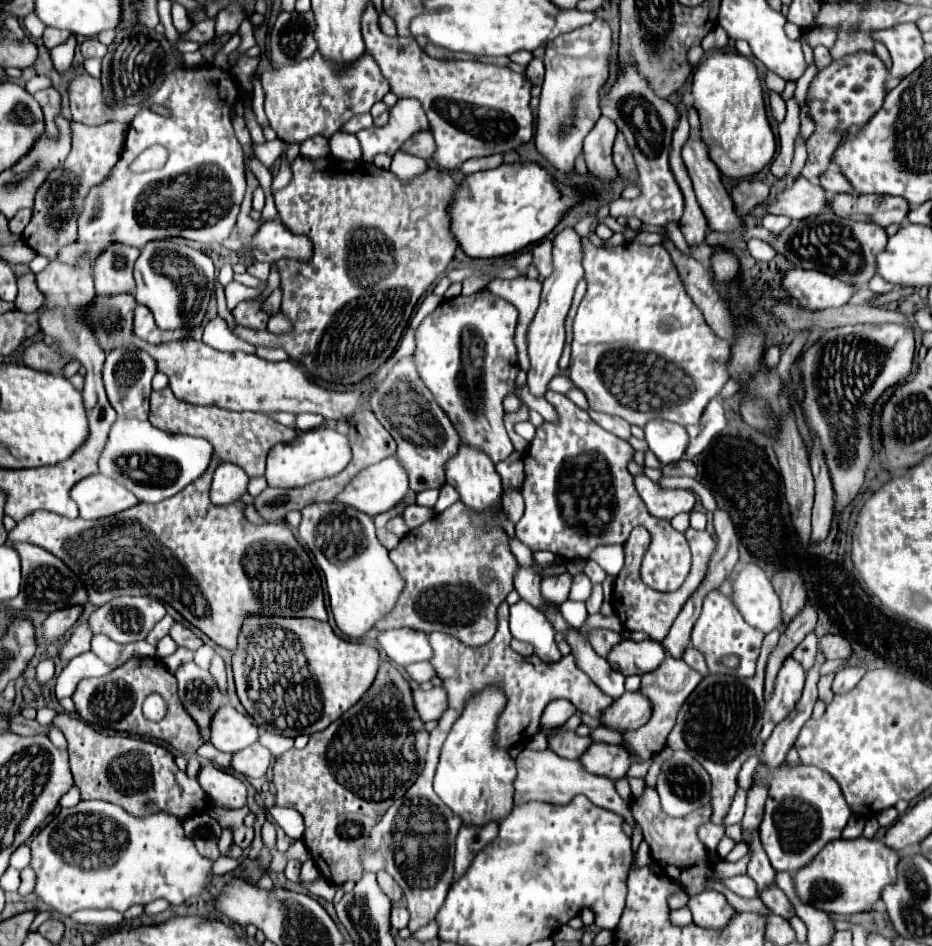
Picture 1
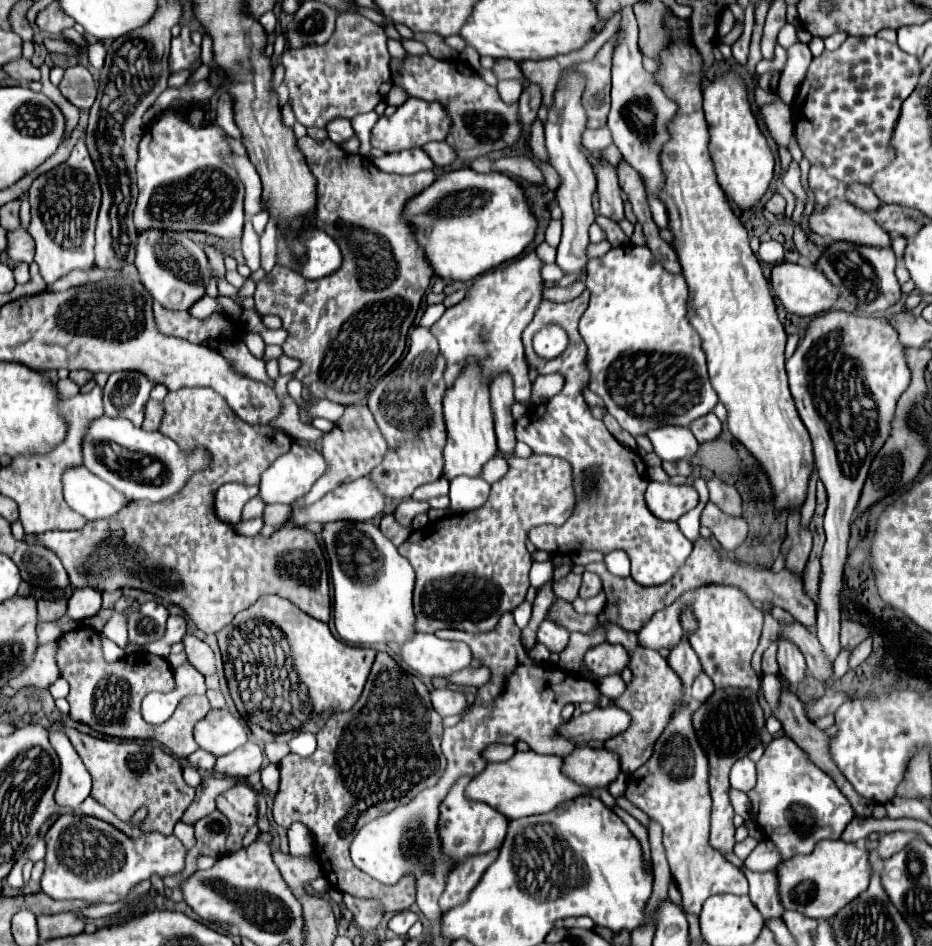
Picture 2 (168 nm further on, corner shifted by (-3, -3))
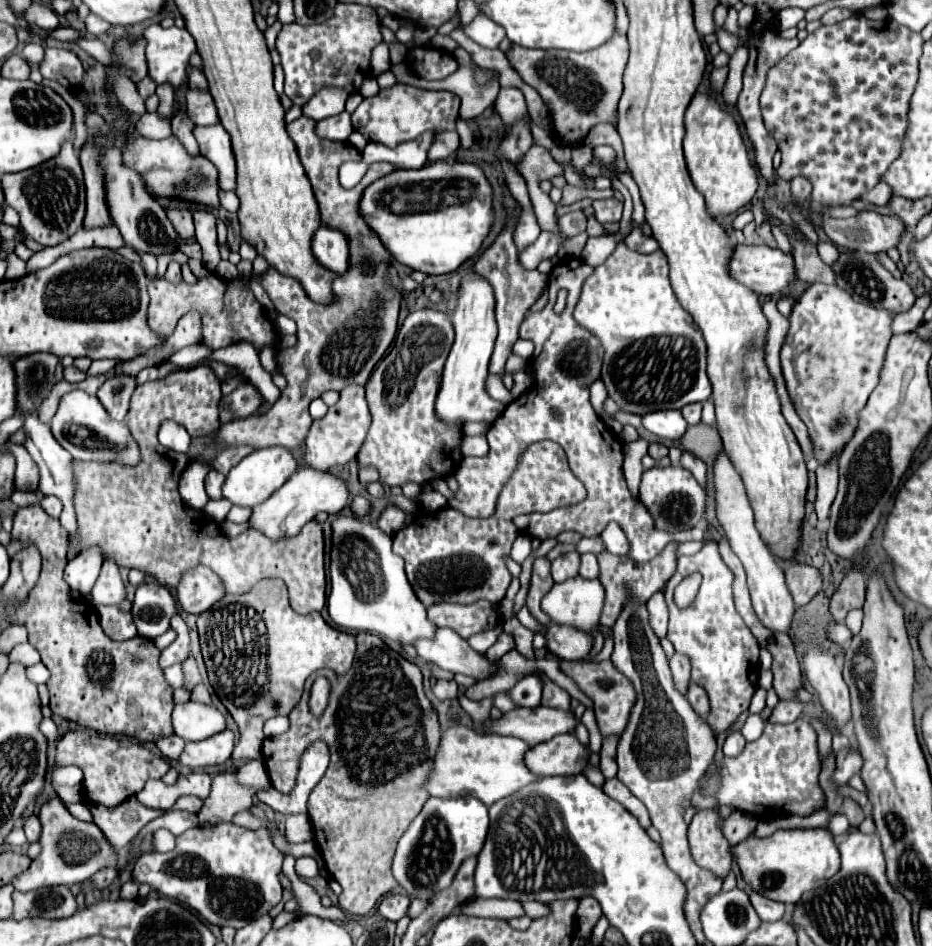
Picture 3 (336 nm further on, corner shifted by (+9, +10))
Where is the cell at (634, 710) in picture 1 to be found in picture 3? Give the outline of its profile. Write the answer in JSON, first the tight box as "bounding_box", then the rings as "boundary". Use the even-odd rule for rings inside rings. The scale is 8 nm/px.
{"bounding_box":[487,707,579,745],"boundary":[[[535,707],[535,709],[515,709],[505,713],[499,721],[489,719],[487,729],[499,735],[519,737],[531,745],[545,743],[559,733],[573,733],[579,719],[573,711],[551,709],[551,707]]]}

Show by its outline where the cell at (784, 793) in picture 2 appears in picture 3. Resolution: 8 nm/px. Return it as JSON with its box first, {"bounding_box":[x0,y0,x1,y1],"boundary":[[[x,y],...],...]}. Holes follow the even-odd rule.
{"bounding_box":[715,719,827,817],"boundary":[[[797,719],[795,723],[779,725],[779,723],[765,723],[763,735],[757,741],[745,745],[739,759],[723,759],[723,785],[715,795],[721,805],[731,805],[745,813],[763,815],[799,815],[809,817],[811,813],[825,809],[827,799],[823,789],[819,787],[819,773],[821,773],[821,759],[817,751],[817,735],[813,727],[805,719]]]}

